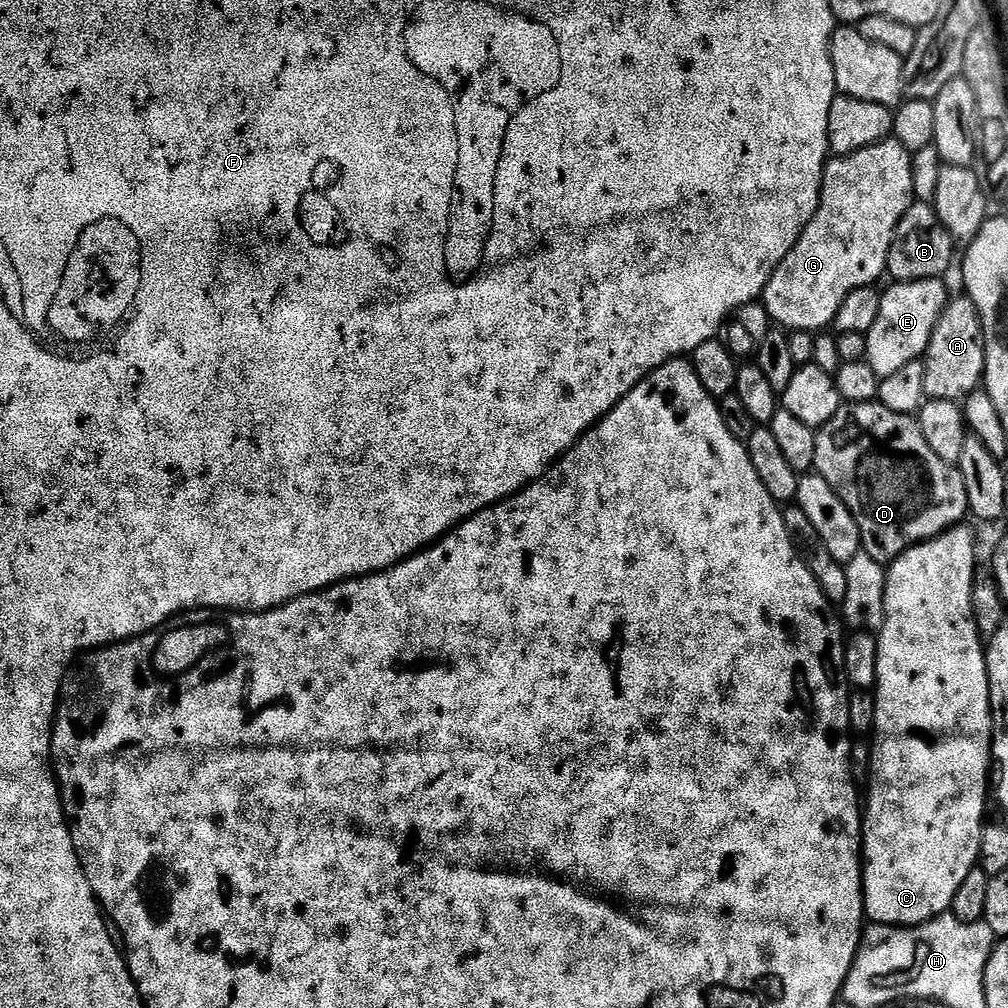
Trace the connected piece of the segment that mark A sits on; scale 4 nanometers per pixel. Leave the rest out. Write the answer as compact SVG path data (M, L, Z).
M960 294L957 300L956 297L949 299L938 318L938 326L934 326L934 334L922 359L926 366L927 399L960 402L981 387L986 362L984 335L978 310L967 295Z

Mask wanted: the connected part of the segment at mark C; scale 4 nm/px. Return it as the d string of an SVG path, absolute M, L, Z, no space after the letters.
M957 526L951 528L949 532L944 532L941 536L935 536L933 540L927 540L924 544L914 546L910 550L906 550L897 560L893 560L887 565L886 571L888 581L886 582L886 594L884 595L884 624L880 627L879 633L876 636L878 642L878 678L876 679L876 687L874 695L876 697L876 726L874 735L871 737L872 749L872 769L870 783L867 785L868 796L866 792L866 811L863 813L864 821L864 839L862 841L862 867L864 869L864 914L871 923L874 924L891 924L893 926L915 926L924 924L927 920L933 920L935 916L943 916L951 909L954 902L954 894L958 894L958 886L962 886L962 882L966 878L966 874L970 874L972 868L977 867L980 858L980 839L982 838L982 830L986 823L986 815L984 816L984 799L989 799L990 796L990 780L988 784L988 768L990 772L990 761L992 760L992 711L990 710L990 686L988 685L988 675L986 674L986 662L984 661L985 645L980 638L980 632L976 628L976 623L972 617L972 591L974 590L974 578L978 571L978 563L976 564L976 540L972 537L972 532L965 526Z

